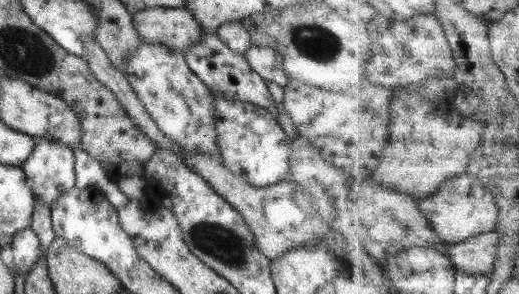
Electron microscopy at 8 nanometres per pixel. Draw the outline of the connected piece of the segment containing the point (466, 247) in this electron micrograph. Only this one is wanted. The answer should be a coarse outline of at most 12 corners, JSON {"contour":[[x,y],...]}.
{"contour":[[494,230],[448,245],[457,270],[490,278],[499,258]]}

